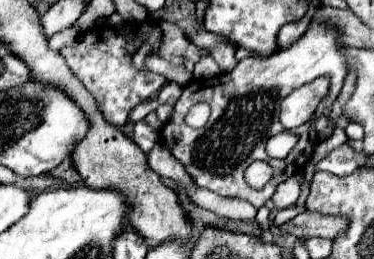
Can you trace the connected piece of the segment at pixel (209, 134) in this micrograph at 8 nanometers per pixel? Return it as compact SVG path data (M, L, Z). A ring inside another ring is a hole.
M311 22L311 26L309 26L309 30L293 44L293 46L289 46L289 48L285 48L285 50L277 50L271 58L265 58L265 60L257 60L257 58L245 58L245 60L241 60L239 64L237 64L237 68L233 70L233 72L227 72L227 74L219 74L219 76L215 76L215 78L211 78L211 80L193 80L193 82L189 82L185 88L183 88L183 94L181 94L181 98L179 98L179 102L175 104L175 112L173 112L173 116L171 116L171 120L169 120L169 124L167 124L167 128L171 128L171 134L165 134L163 132L163 144L165 144L165 140L169 140L169 150L171 150L171 154L185 166L185 170L187 170L187 174L193 178L193 182L195 182L195 186L199 186L199 188L207 188L207 190L213 190L213 192L217 192L217 194L221 194L221 196L229 196L229 198L241 198L241 200L247 200L247 202L251 202L255 208L261 208L271 196L273 196L273 192L275 192L275 188L281 184L281 182L285 182L289 176L293 176L295 172L299 172L299 168L303 168L309 160L311 160L311 156L313 156L313 150L315 150L315 146L317 146L317 140L315 140L315 130L313 130L313 124L311 124L311 138L309 138L309 150L293 150L291 152L291 156L287 156L287 158L283 158L283 160L275 160L275 158L271 158L269 154L267 154L267 150L265 150L265 144L267 144L267 140L271 138L271 136L275 136L275 134L279 134L279 132L283 132L285 128L281 126L281 122L279 122L279 104L281 104L281 100L289 94L289 92L293 92L295 88L299 88L299 86L303 86L303 84L307 84L307 82L313 82L315 78L319 78L319 76L329 76L331 78L331 86L329 86L329 92L327 92L327 96L323 98L323 102L335 102L335 98L337 98L337 94L341 92L341 86L343 86L343 80L345 80L345 76L347 76L347 70L345 70L345 56L341 54L341 48L343 48L343 44L341 44L341 40L339 40L339 32L331 26L331 24L319 24L319 22ZM197 102L207 102L209 106L211 106L211 118L209 118L209 122L203 126L203 128L199 128L199 130L193 130L193 128L189 128L187 124L185 124L185 114L187 114L187 110L193 106L193 104L197 104ZM255 160L265 160L269 166L273 166L275 168L275 174L273 174L273 192L259 192L259 190L253 190L251 186L247 186L247 182L243 180L243 172L247 170L247 166L251 164L251 162L255 162Z

